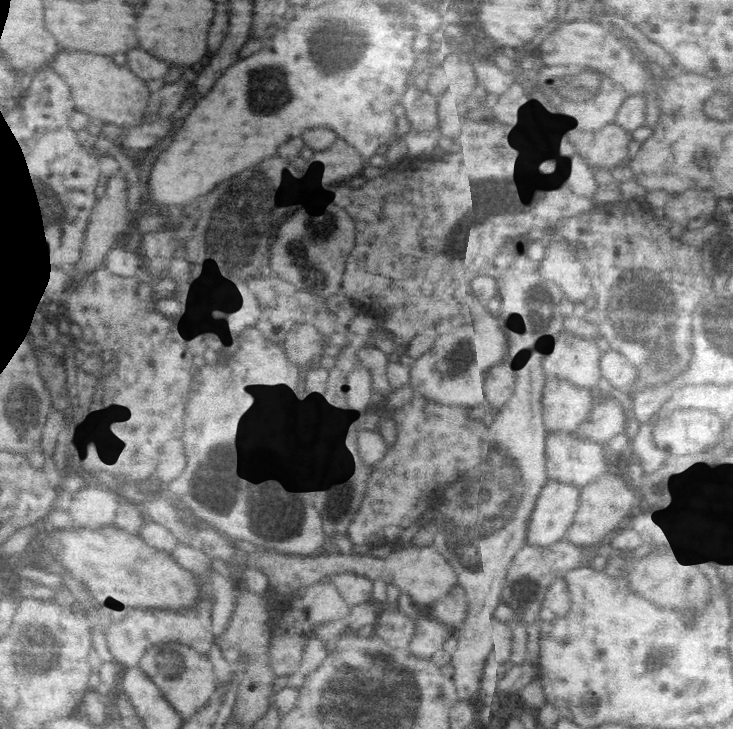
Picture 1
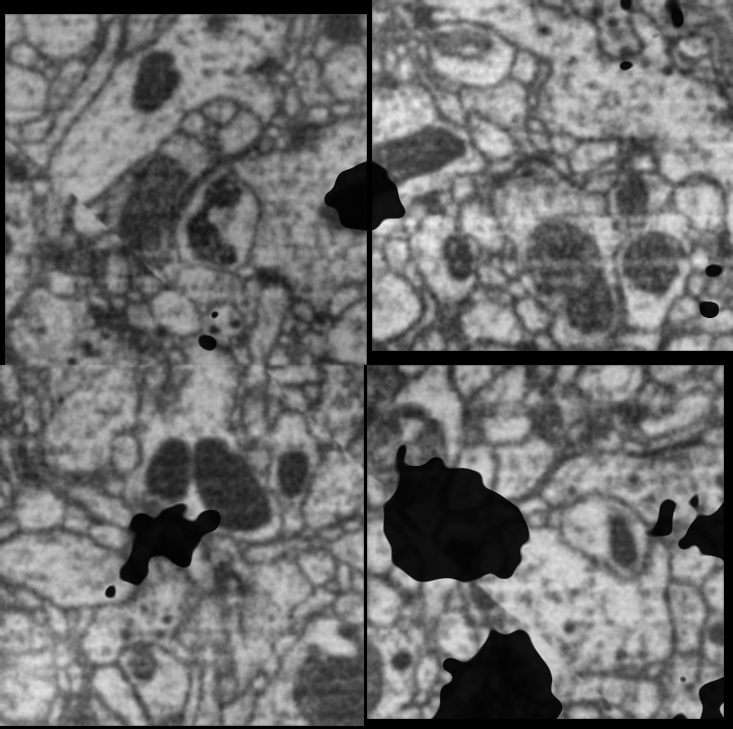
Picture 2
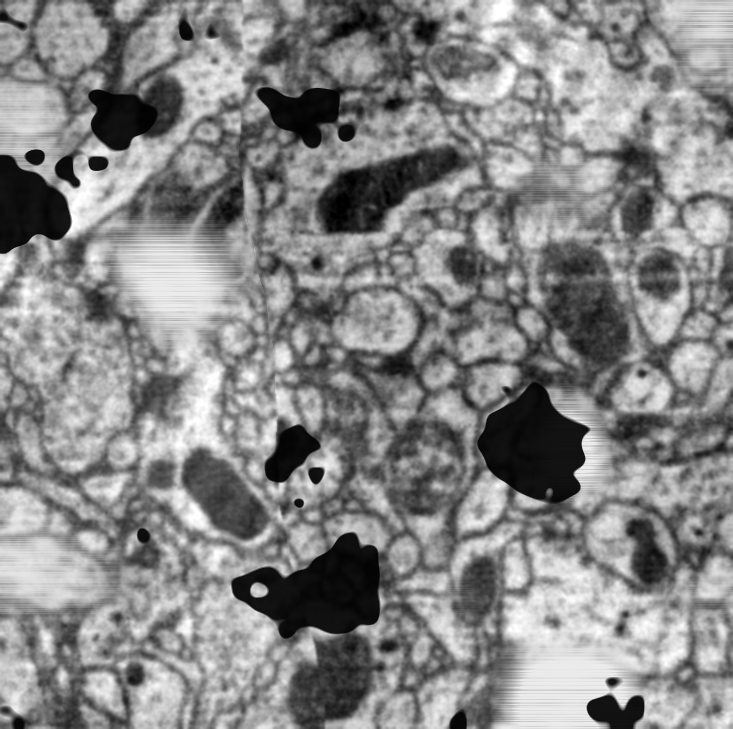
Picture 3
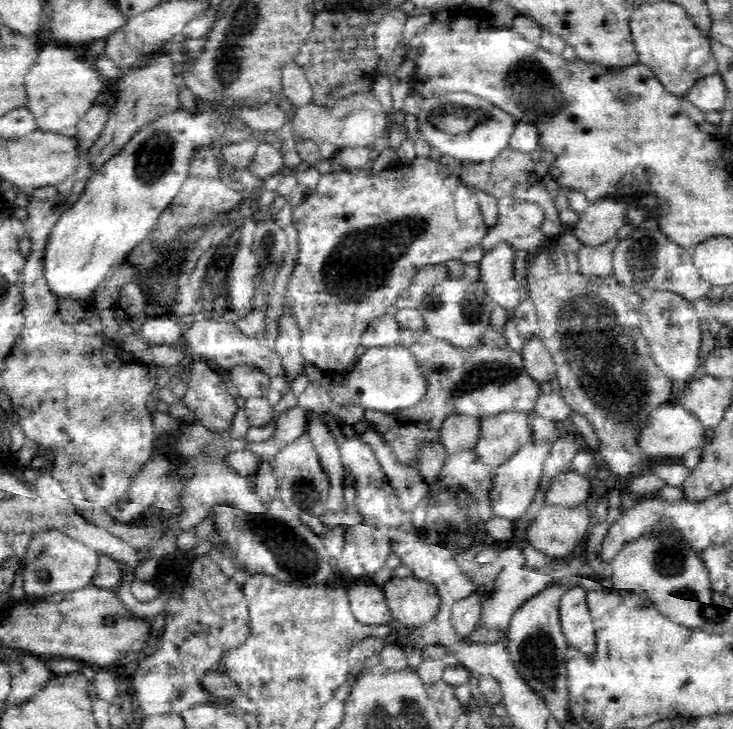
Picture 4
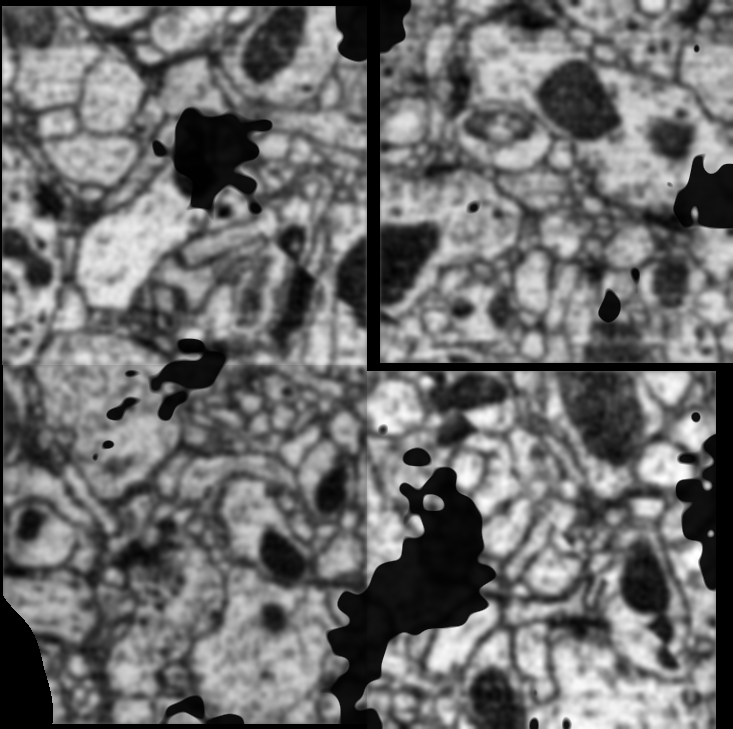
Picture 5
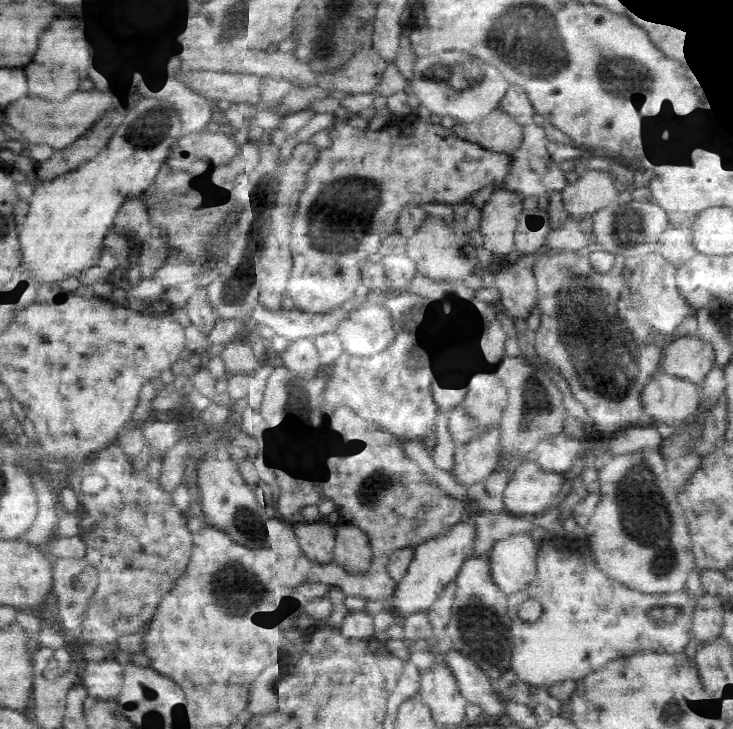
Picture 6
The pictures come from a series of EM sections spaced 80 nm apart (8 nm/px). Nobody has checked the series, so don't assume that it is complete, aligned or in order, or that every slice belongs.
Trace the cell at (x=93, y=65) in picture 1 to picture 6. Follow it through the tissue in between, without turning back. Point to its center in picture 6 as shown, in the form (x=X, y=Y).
(x=58, y=122)

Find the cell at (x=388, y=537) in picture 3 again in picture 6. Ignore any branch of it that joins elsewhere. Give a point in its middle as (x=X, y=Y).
(x=354, y=551)

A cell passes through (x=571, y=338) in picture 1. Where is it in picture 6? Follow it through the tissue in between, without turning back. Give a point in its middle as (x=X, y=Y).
(x=394, y=387)

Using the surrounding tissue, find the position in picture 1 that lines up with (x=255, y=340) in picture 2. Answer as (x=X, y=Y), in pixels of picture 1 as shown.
(x=335, y=367)

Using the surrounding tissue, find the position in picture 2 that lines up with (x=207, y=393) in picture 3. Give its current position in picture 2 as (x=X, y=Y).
(x=216, y=388)

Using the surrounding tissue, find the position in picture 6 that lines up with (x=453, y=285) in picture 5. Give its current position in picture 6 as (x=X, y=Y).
(x=415, y=230)

